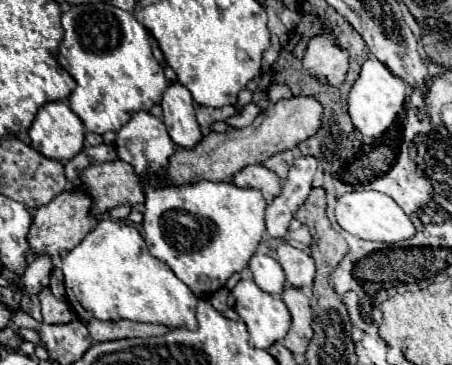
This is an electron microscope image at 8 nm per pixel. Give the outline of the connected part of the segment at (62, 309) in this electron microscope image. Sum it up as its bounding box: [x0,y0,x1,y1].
[39,287,77,325]

